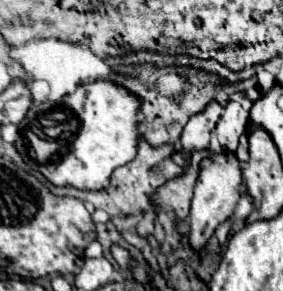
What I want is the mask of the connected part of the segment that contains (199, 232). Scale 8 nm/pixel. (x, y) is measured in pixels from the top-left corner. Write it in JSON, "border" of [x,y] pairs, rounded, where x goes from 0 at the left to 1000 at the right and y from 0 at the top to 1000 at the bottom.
{"border":[[[781,526],[781,533],[746,533],[746,546],[717,546],[710,560],[710,595],[689,636],[689,670],[675,691],[675,732],[661,746],[668,759],[668,849],[689,869],[710,869],[717,849],[731,849],[739,821],[753,814],[760,787],[795,766],[816,739],[823,718],[852,677],[852,574],[845,553],[823,526]]]}

